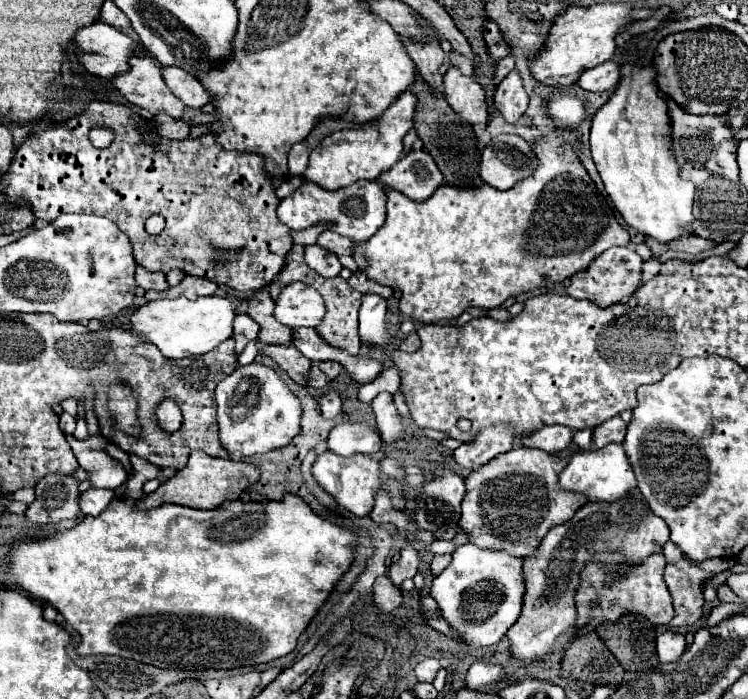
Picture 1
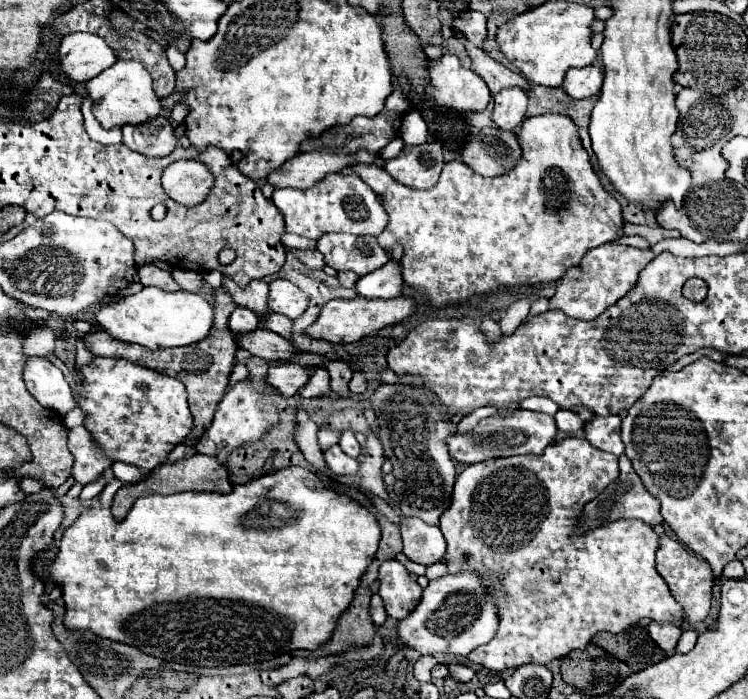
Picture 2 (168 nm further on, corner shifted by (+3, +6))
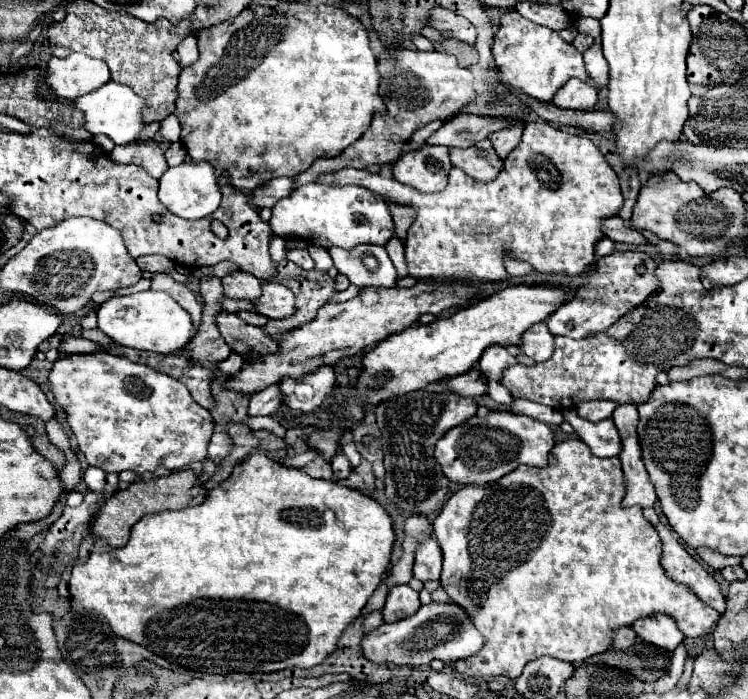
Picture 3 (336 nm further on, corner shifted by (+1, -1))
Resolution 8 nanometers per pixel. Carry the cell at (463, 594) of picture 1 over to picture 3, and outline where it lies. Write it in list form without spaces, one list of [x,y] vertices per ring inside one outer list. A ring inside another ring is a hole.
[[[431,602],[427,606],[421,606],[413,616],[393,624],[383,624],[371,634],[367,634],[361,642],[363,654],[365,658],[377,664],[393,662],[393,664],[411,664],[411,666],[429,664],[431,660],[453,664],[461,658],[469,658],[483,648],[485,638],[475,628],[473,620],[465,614],[467,612],[455,602]]]

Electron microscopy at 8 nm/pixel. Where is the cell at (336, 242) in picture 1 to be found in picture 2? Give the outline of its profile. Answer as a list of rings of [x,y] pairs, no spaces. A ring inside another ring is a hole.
[[[347,233],[323,235],[317,241],[317,249],[323,253],[325,263],[335,271],[353,271],[359,277],[379,269],[389,261],[387,251],[377,245],[375,237],[355,237]]]

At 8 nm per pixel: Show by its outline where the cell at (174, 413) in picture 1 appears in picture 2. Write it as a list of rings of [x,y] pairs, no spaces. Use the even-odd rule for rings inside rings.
[[[93,357],[81,371],[77,403],[85,413],[83,427],[113,463],[121,461],[147,471],[163,465],[167,455],[185,441],[193,427],[185,385],[127,359]]]

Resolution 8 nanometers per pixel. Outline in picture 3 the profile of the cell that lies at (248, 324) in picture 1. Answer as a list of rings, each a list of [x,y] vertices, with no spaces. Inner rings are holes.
[[[241,312],[241,320],[251,324],[251,326],[265,326],[269,322],[267,316],[261,316],[261,314],[255,314],[255,312]]]

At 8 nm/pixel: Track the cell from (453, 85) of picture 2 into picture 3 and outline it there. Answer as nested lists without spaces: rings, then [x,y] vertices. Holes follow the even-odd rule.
[[[401,48],[397,56],[379,58],[381,74],[381,94],[389,96],[389,116],[377,116],[372,120],[369,130],[351,146],[347,146],[339,156],[317,158],[309,170],[297,176],[297,186],[315,182],[317,176],[325,172],[337,172],[341,168],[367,168],[371,164],[395,162],[401,156],[403,144],[409,142],[411,134],[433,122],[433,120],[451,120],[459,114],[461,108],[475,102],[477,92],[473,88],[473,74],[467,68],[461,68],[457,60],[441,52],[417,52]]]

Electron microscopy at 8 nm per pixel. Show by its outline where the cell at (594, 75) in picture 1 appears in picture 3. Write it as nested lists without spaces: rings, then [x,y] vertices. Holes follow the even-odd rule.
[[[579,78],[569,80],[551,100],[559,108],[573,108],[573,110],[591,110],[597,102],[597,88],[589,82]]]

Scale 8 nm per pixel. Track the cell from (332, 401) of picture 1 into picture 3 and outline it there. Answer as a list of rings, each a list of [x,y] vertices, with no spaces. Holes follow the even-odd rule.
[[[321,366],[301,378],[283,378],[279,382],[281,392],[285,392],[285,404],[303,414],[315,412],[321,402],[331,394],[335,386],[335,372],[331,366]]]

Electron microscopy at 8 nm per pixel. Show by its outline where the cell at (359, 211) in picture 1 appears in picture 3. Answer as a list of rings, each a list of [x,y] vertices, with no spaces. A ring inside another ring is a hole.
[[[319,182],[299,186],[293,196],[279,200],[273,206],[269,224],[275,236],[301,238],[327,250],[333,246],[349,250],[357,244],[387,244],[389,236],[395,234],[389,206],[381,196],[361,186],[327,186]]]

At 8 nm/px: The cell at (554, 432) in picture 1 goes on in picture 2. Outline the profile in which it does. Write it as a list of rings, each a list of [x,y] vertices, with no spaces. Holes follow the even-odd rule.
[[[513,411],[513,413],[495,413],[487,419],[481,419],[471,431],[467,433],[453,433],[447,437],[447,449],[449,455],[465,465],[481,463],[487,459],[499,459],[499,457],[511,457],[511,455],[541,455],[547,445],[553,443],[557,433],[555,419],[545,413],[535,411]]]

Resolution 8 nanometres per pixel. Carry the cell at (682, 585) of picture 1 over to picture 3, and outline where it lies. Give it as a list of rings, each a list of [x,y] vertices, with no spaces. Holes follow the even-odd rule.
[[[657,524],[655,530],[659,532],[661,542],[663,542],[661,566],[665,568],[665,574],[677,584],[683,584],[689,590],[693,590],[707,606],[723,614],[725,598],[719,592],[719,584],[715,582],[715,578],[707,574],[707,570],[685,550],[685,546],[671,534],[667,526]]]

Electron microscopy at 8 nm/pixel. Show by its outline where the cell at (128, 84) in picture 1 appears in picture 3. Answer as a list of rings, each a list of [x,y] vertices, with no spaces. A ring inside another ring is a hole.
[[[109,80],[107,84],[103,84],[101,88],[77,98],[73,102],[77,108],[81,108],[85,112],[85,128],[91,134],[107,134],[115,144],[131,144],[135,142],[143,128],[147,126],[147,122],[143,120],[143,108],[145,108],[145,100],[133,92],[133,88],[113,82]]]

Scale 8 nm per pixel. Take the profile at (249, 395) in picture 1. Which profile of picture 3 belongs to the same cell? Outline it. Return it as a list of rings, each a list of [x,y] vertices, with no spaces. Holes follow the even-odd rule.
[[[215,432],[211,436],[211,442],[209,442],[209,458],[219,464],[233,448],[233,440],[227,432]]]

